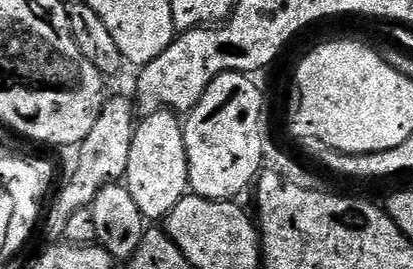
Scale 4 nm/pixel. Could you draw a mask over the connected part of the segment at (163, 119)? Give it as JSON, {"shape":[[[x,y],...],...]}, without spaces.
{"shape":[[[161,110],[155,114],[145,114],[142,119],[142,122],[140,119],[136,123],[133,131],[123,185],[128,190],[131,200],[135,202],[135,208],[141,213],[142,219],[164,220],[169,217],[171,208],[175,208],[175,204],[179,204],[179,200],[185,197],[189,190],[189,161],[185,151],[185,132],[178,115],[172,112]]]}

